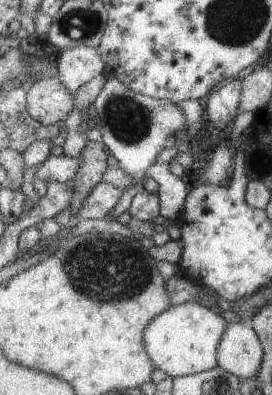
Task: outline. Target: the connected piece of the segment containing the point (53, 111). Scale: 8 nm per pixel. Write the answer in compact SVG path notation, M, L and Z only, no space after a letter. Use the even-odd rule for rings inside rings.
M59 75L39 80L28 90L28 112L45 125L57 125L73 111L73 92Z

